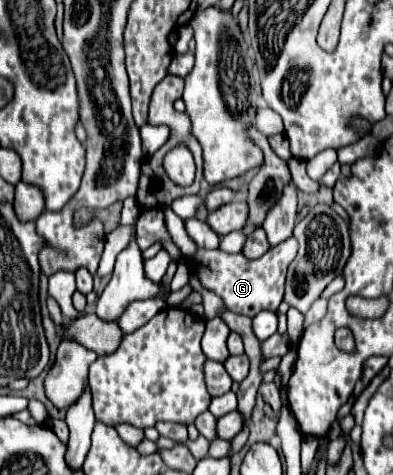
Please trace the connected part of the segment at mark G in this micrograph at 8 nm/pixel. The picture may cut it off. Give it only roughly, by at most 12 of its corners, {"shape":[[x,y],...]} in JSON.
{"shape":[[295,237],[259,259],[197,249],[191,275],[229,311],[277,311]]}

